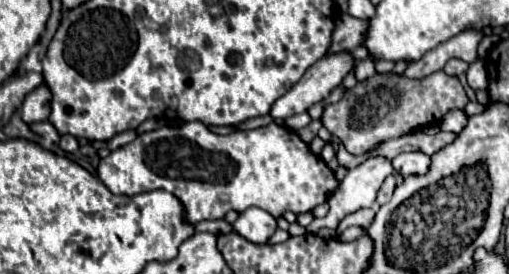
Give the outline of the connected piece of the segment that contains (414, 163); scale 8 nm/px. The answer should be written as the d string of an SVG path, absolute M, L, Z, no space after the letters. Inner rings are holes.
M402 153L392 161L392 167L402 177L424 175L430 169L430 157L422 153Z

